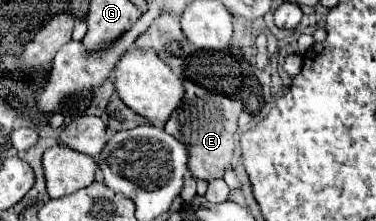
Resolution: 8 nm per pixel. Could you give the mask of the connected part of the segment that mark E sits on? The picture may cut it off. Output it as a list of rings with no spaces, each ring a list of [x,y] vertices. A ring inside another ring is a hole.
[[[185,81],[185,99],[171,113],[165,131],[179,139],[189,149],[189,171],[195,179],[213,181],[223,177],[227,169],[231,169],[233,149],[235,149],[235,133],[237,133],[237,117],[243,111],[243,103],[239,99],[231,99],[219,93],[211,93],[201,85]]]

